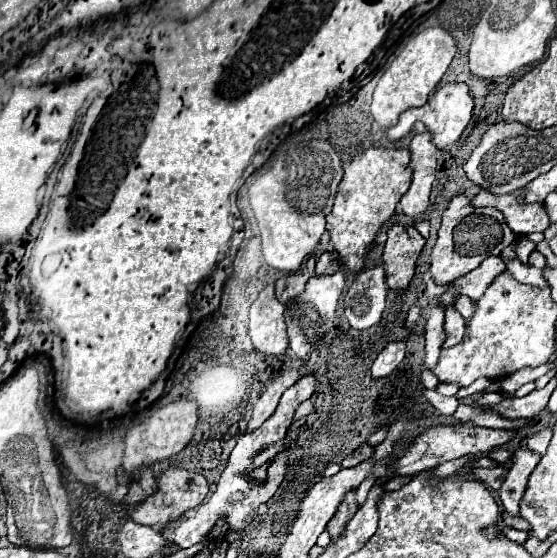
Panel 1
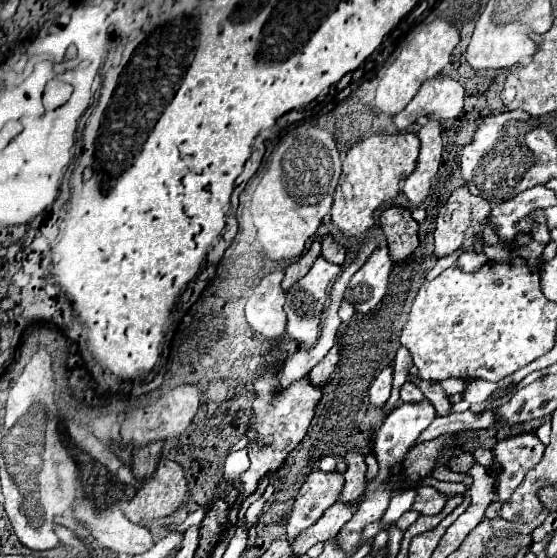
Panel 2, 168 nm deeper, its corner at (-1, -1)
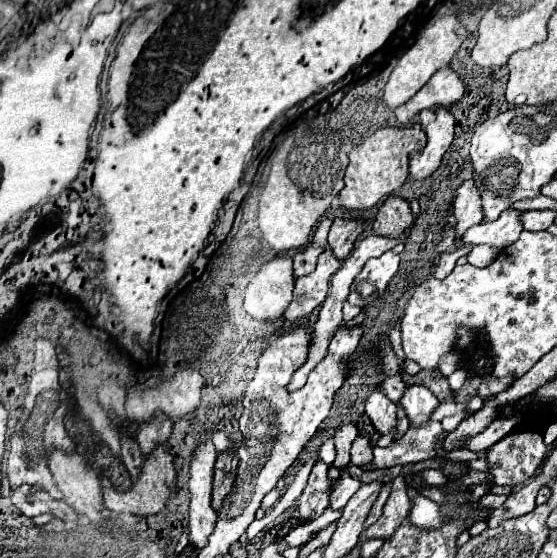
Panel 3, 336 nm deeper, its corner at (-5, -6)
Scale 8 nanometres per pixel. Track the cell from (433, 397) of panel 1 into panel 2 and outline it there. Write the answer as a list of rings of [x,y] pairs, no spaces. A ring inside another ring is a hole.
[[[406,381],[402,387],[400,387],[400,399],[402,401],[406,401],[406,403],[418,403],[418,401],[422,401],[424,399],[424,395],[422,395],[422,391],[414,385],[414,383],[410,383],[410,381]]]

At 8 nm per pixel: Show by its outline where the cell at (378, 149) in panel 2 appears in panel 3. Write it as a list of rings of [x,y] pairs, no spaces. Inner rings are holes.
[[[420,126],[412,128],[380,128],[360,146],[350,152],[350,164],[344,174],[344,188],[340,190],[340,204],[344,210],[370,210],[382,196],[396,192],[408,178],[408,162],[412,152],[426,146],[426,134]]]

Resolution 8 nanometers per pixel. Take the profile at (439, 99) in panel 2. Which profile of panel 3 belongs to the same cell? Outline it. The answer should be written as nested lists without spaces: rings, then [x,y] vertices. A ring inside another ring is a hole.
[[[440,68],[424,86],[422,90],[408,100],[404,106],[398,106],[394,110],[398,122],[406,126],[416,114],[430,108],[450,108],[452,104],[460,102],[464,96],[464,84],[458,78],[456,72],[450,68]]]

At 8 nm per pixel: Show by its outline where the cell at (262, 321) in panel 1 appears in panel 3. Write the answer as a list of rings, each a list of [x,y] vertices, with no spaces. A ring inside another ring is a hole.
[[[274,258],[248,284],[244,308],[254,320],[278,320],[292,300],[292,288],[292,258]]]

